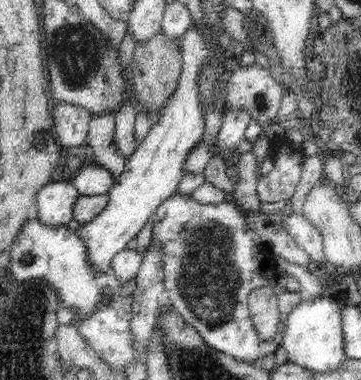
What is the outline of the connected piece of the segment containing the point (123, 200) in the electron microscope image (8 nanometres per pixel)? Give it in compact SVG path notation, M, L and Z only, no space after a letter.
M191 23L179 45L183 54L183 72L178 78L177 90L166 99L166 106L160 111L155 125L140 142L136 152L131 154L125 170L111 186L107 193L109 202L106 207L91 222L82 224L76 230L86 247L87 265L95 273L103 273L109 269L113 258L127 249L129 241L136 238L161 202L177 193L185 176L185 160L203 140L207 104L200 101L198 74L211 52L211 44L203 36L203 32Z

